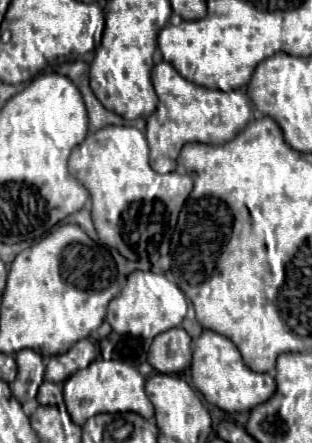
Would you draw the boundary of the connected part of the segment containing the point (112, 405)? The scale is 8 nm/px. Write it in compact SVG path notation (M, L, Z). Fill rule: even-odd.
M98 358L87 368L77 370L69 380L65 380L63 397L71 420L79 426L101 412L137 412L145 418L153 416L153 404L145 394L145 378L135 365L123 360Z

